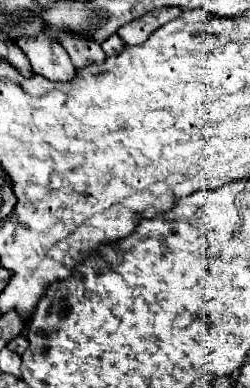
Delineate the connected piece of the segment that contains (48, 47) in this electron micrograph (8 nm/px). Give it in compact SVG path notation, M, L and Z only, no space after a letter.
M41 32L31 38L21 36L17 44L31 60L31 68L47 76L49 80L63 82L75 76L75 66L71 64L67 50L57 40L53 40L47 32Z

